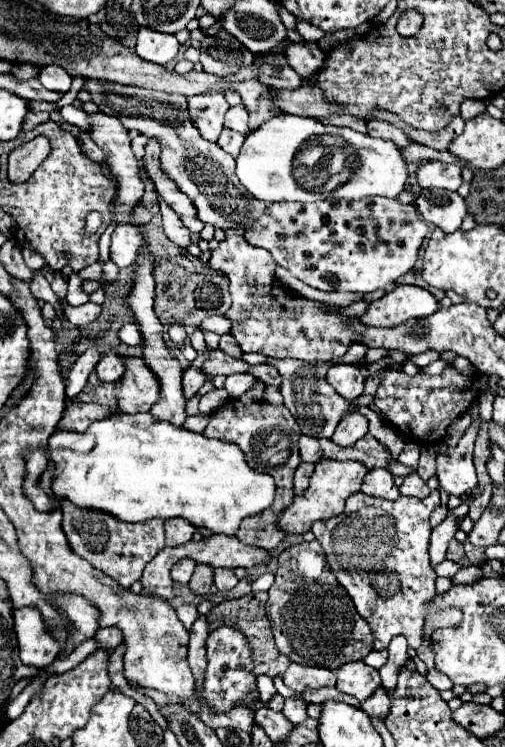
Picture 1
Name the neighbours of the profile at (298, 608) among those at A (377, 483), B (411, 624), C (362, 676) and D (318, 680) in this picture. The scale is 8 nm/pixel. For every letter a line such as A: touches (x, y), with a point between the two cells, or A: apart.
A: apart
B: touches (347, 592)
C: touches (347, 663)
D: touches (313, 666)

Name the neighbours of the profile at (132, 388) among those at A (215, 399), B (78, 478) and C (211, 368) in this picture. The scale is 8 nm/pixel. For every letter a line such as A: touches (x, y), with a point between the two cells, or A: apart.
A: apart
B: touches (135, 412)
C: apart

